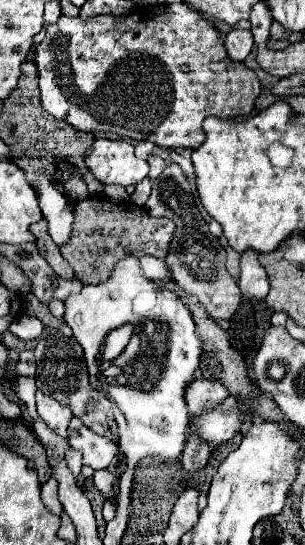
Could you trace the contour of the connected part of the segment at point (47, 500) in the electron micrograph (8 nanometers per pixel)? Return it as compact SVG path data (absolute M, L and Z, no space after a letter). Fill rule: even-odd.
M49 478L41 486L41 500L47 506L47 510L51 510L53 514L61 514L63 512L61 504L59 504L59 498L57 498L57 480L55 478Z

